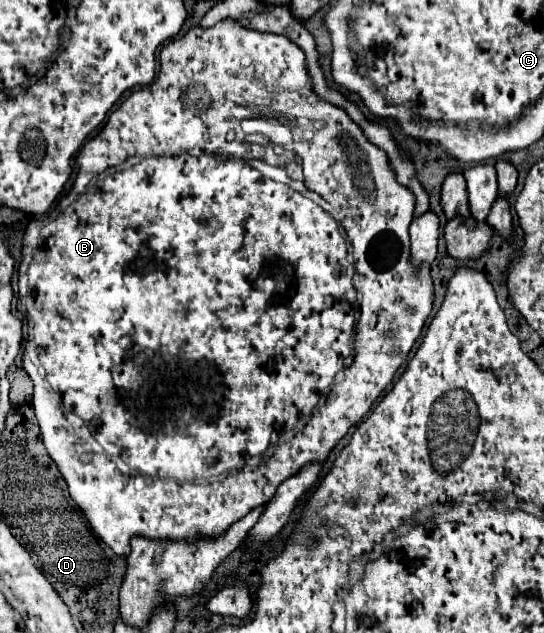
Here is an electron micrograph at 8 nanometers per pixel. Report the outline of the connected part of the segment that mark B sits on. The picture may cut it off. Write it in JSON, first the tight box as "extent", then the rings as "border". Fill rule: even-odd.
{"extent":[18,18,433,558],"border":[[[231,18],[231,20],[217,22],[213,28],[201,28],[201,26],[189,28],[189,32],[185,36],[175,38],[161,48],[159,60],[161,60],[159,78],[155,78],[151,84],[135,90],[109,116],[109,120],[101,128],[101,132],[97,136],[89,138],[87,144],[81,148],[81,154],[77,154],[79,172],[77,172],[75,184],[67,198],[75,198],[77,194],[79,196],[75,200],[69,200],[67,208],[55,220],[51,220],[49,224],[45,224],[41,228],[39,248],[32,242],[33,238],[23,238],[22,258],[18,268],[18,272],[27,272],[29,267],[29,272],[27,272],[29,296],[27,296],[25,304],[27,304],[28,317],[33,322],[35,335],[25,343],[23,368],[31,376],[33,386],[35,386],[32,404],[35,414],[37,414],[37,420],[39,420],[39,426],[41,426],[43,444],[45,444],[51,460],[57,464],[59,472],[63,474],[67,488],[69,488],[69,496],[81,508],[81,512],[87,518],[87,522],[91,524],[93,532],[113,550],[113,554],[117,554],[121,558],[129,556],[129,542],[133,536],[145,536],[151,540],[159,540],[159,538],[161,540],[183,540],[183,542],[191,542],[191,544],[197,542],[199,538],[217,538],[227,528],[231,528],[237,520],[247,516],[251,510],[265,504],[275,494],[275,490],[279,488],[279,484],[283,480],[295,476],[307,464],[317,464],[317,462],[327,460],[333,446],[347,434],[347,430],[351,426],[355,426],[369,412],[369,408],[379,398],[379,394],[387,388],[387,384],[391,384],[395,372],[407,360],[407,356],[409,356],[415,340],[419,338],[423,324],[433,308],[431,268],[429,268],[429,264],[413,264],[413,260],[411,260],[409,224],[413,220],[413,210],[415,210],[413,192],[407,186],[397,182],[397,176],[393,172],[393,166],[389,164],[387,154],[365,138],[363,130],[351,120],[351,116],[343,108],[323,100],[315,92],[313,80],[311,80],[307,64],[305,64],[305,52],[295,42],[291,42],[287,36],[281,36],[281,34],[257,32],[257,30],[245,28],[235,18]],[[229,98],[235,98],[239,102],[243,100],[245,106],[267,106],[269,110],[281,112],[287,118],[299,118],[299,116],[307,116],[311,120],[321,118],[321,120],[325,120],[325,126],[321,128],[321,132],[315,132],[311,142],[297,140],[297,142],[285,146],[283,150],[285,150],[287,160],[279,162],[277,152],[271,146],[249,144],[247,150],[239,150],[237,142],[243,140],[239,120],[235,120],[231,116],[229,108],[223,108],[223,104]],[[231,130],[235,132],[233,142],[227,140],[227,134]],[[129,156],[147,156],[147,158],[141,158],[141,162],[137,162],[129,168],[115,170],[113,174],[105,176],[103,180],[95,178],[105,168],[123,164]],[[241,158],[261,158],[267,164],[285,166],[293,180],[303,180],[309,190],[317,192],[329,204],[329,208],[327,208],[329,212],[325,212],[321,206],[317,206],[313,200],[309,200],[305,194],[293,190],[291,186],[263,178],[261,172],[251,168]],[[335,220],[347,232],[349,254],[351,254],[355,270],[347,260],[347,242],[341,236],[339,224]],[[357,292],[361,296],[361,318],[357,322],[355,342],[353,342],[353,328],[355,328],[353,314],[355,314]],[[353,346],[355,346],[355,362],[351,368],[345,370],[345,380],[341,384],[335,384],[331,388],[331,394],[327,396],[327,402],[315,410],[323,392],[333,384],[335,374],[343,368],[345,358],[353,352]],[[309,416],[311,416],[311,420],[307,422],[303,432],[299,432],[293,440],[289,440],[285,444],[277,444],[279,434],[283,430],[293,432],[297,422],[307,420]],[[93,453],[119,456],[121,460],[127,462],[129,468],[145,474],[145,476],[121,474],[117,468],[109,468],[107,456],[105,456],[105,464],[97,464],[97,454]],[[149,476],[161,478],[161,480],[167,480],[167,478],[169,480],[217,480],[217,476],[229,476],[229,480],[221,480],[221,484],[169,484],[169,482],[161,482],[161,480],[149,480]]]}

